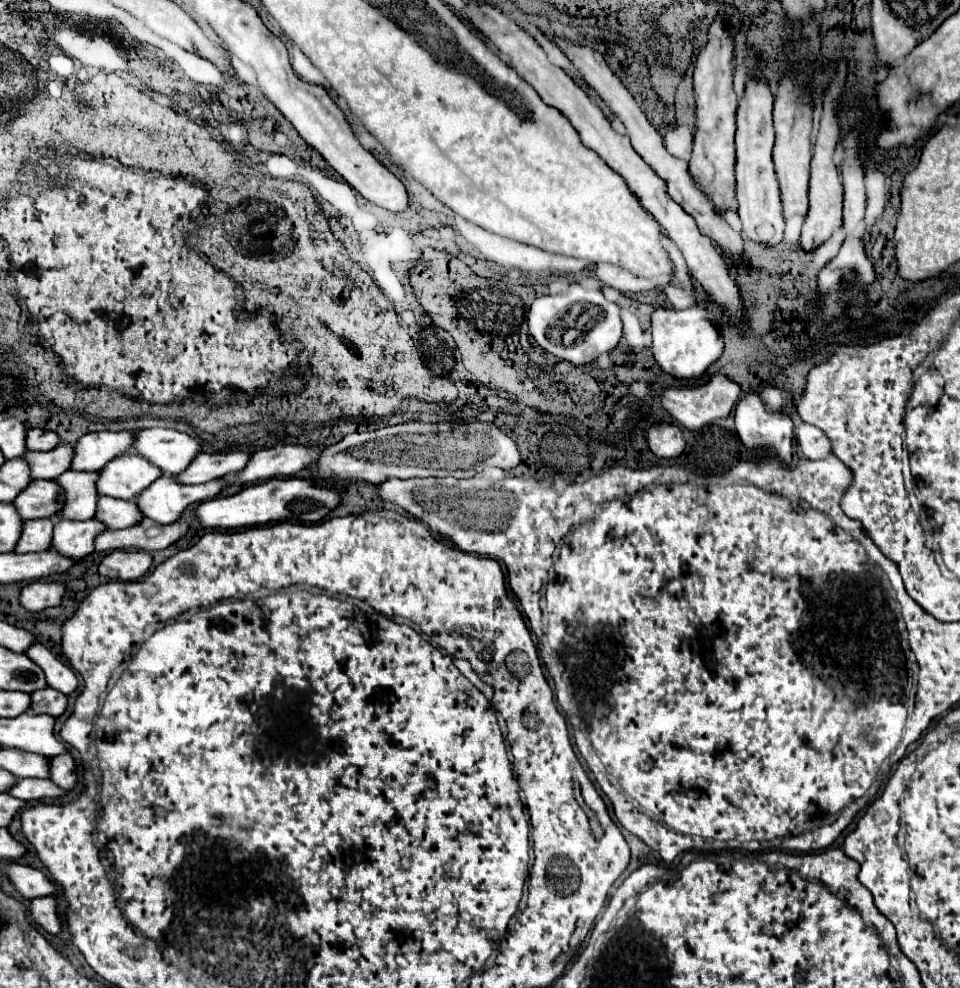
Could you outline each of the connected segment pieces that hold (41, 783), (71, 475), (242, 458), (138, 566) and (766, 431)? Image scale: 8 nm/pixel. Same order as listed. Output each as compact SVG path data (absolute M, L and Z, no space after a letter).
M19 779L19 783L9 789L9 795L23 801L43 801L43 799L59 799L67 791L55 787L51 779Z
M65 471L57 481L65 489L65 507L59 513L59 519L93 519L97 509L97 477L99 473L83 471Z
M231 451L231 453L201 453L177 479L181 483L207 483L211 479L233 475L247 465L247 459L251 459L253 453L245 451Z
M113 551L99 565L99 573L109 579L135 581L143 577L153 565L153 557L147 551Z
M759 393L745 395L735 407L735 429L745 447L769 447L783 463L791 463L793 421L771 411Z

